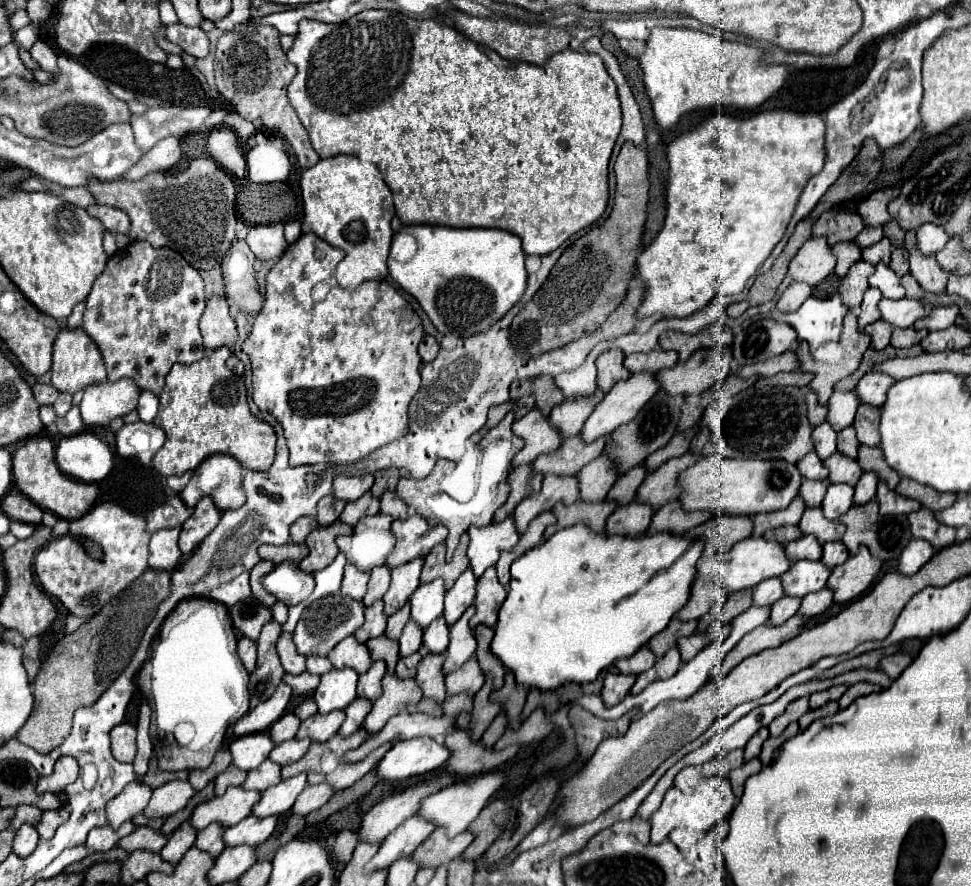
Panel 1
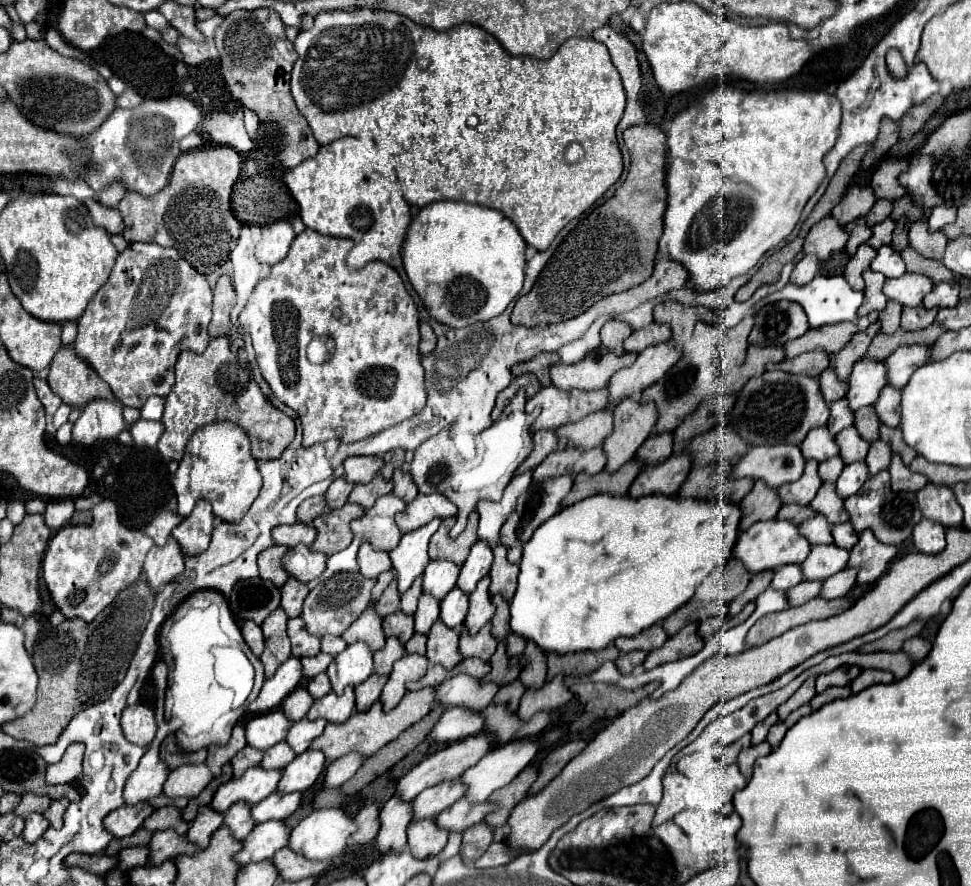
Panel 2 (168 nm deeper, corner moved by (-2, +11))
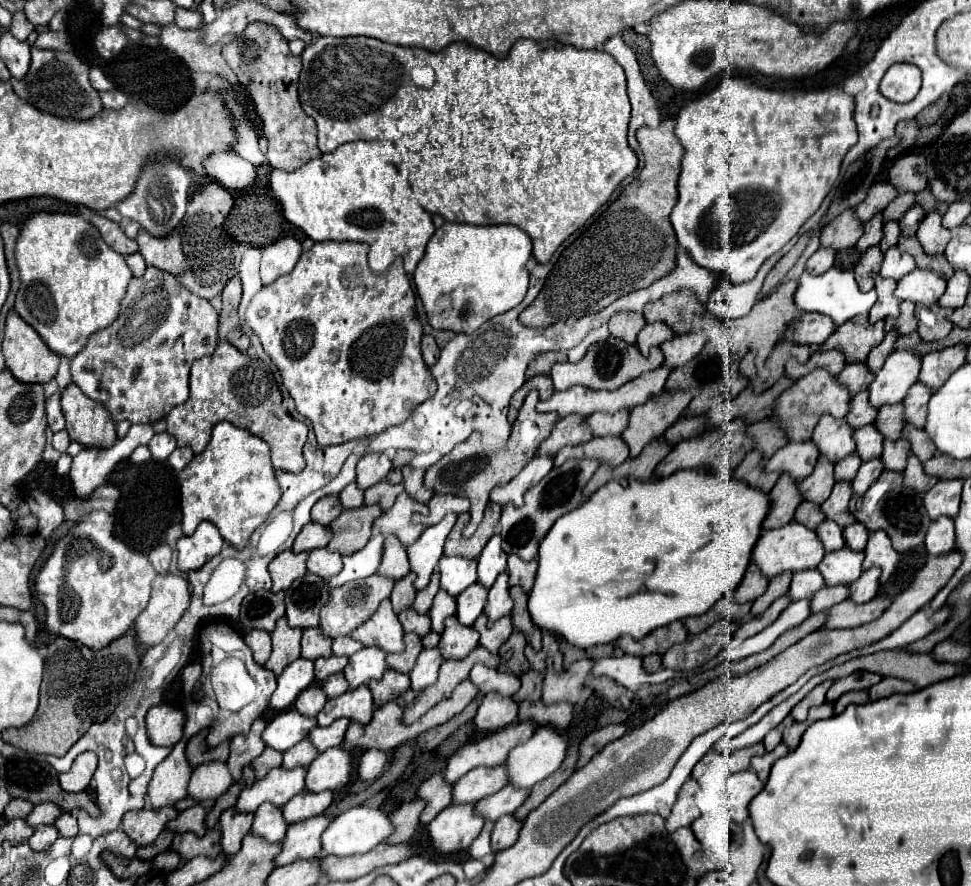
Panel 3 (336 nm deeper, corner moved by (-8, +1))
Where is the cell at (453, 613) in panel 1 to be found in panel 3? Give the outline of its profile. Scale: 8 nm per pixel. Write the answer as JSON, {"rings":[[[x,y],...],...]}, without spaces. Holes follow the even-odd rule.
{"rings":[[[493,535],[477,559],[477,583],[489,589],[497,575],[507,569],[507,553],[501,549],[501,535]]]}

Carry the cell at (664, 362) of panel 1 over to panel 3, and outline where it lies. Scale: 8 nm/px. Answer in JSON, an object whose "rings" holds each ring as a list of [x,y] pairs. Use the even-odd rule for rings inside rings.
{"rings":[[[647,323],[639,337],[637,337],[637,345],[641,355],[649,355],[651,347],[659,347],[661,343],[665,343],[667,339],[673,339],[675,333],[665,325],[665,323]]]}

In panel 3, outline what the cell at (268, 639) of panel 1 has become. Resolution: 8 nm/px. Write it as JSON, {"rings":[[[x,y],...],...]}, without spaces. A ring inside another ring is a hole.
{"rings":[[[281,617],[275,625],[275,631],[271,633],[273,641],[273,653],[267,659],[265,667],[273,671],[275,675],[281,675],[281,671],[299,659],[299,641],[301,641],[301,629],[293,629],[287,625],[287,619]]]}

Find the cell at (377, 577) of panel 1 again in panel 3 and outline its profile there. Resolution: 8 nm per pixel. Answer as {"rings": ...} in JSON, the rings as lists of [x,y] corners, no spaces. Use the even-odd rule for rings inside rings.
{"rings":[[[381,601],[377,613],[363,625],[359,625],[351,637],[363,645],[377,645],[385,653],[403,651],[403,629],[397,615],[391,609],[391,601]]]}

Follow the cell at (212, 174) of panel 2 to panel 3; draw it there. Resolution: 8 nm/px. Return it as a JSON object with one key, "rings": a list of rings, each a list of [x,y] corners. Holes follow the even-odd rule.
{"rings":[[[205,181],[201,189],[191,197],[187,213],[179,227],[163,239],[155,239],[147,235],[147,231],[139,231],[137,245],[147,265],[153,265],[163,271],[171,271],[181,283],[199,297],[211,299],[223,291],[227,281],[235,275],[241,261],[241,243],[233,241],[229,233],[225,233],[225,219],[233,207],[233,195],[215,181]]]}

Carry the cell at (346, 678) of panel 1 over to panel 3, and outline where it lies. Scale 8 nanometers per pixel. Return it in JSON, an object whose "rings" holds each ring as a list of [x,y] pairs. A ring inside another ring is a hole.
{"rings":[[[363,647],[349,657],[349,663],[343,673],[349,683],[349,689],[355,689],[359,685],[367,685],[371,679],[383,677],[385,669],[385,651],[379,647]]]}

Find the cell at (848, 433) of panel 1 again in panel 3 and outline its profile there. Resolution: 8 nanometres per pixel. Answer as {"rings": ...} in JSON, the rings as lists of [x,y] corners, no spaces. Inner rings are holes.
{"rings":[[[883,405],[877,413],[877,419],[873,423],[877,431],[883,435],[883,439],[899,439],[903,429],[903,405]]]}

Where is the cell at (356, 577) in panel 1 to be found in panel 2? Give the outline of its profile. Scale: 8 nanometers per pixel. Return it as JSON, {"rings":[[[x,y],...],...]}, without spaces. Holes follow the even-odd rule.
{"rings":[[[367,541],[361,545],[357,561],[359,561],[359,571],[369,579],[377,579],[383,571],[389,571],[393,567],[389,559],[389,551],[373,549],[373,545]]]}

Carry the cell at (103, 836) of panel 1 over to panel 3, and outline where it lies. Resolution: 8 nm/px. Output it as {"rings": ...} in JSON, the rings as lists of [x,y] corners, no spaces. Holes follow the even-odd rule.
{"rings":[[[173,807],[129,811],[123,815],[123,831],[137,845],[149,845],[163,831],[165,823],[175,817],[177,817],[177,811]]]}

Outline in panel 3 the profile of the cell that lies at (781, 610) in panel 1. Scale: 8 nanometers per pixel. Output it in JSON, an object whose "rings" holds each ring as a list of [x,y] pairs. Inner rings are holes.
{"rings":[[[835,585],[835,587],[823,587],[819,589],[811,599],[811,613],[827,611],[829,607],[845,601],[849,597],[849,587],[847,585]]]}

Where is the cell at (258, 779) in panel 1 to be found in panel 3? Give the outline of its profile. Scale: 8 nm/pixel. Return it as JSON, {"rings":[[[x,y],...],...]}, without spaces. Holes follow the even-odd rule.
{"rings":[[[303,739],[301,743],[297,743],[295,747],[291,747],[289,751],[283,753],[283,763],[281,763],[281,767],[283,767],[283,769],[307,767],[315,757],[317,757],[317,749],[315,749],[307,739]]]}

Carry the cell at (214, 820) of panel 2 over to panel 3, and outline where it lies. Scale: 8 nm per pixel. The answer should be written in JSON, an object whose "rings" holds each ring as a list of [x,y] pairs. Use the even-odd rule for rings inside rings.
{"rings":[[[227,809],[219,817],[219,829],[221,829],[221,849],[227,857],[235,855],[241,847],[243,835],[249,831],[253,821],[251,813],[239,813],[235,809]]]}

